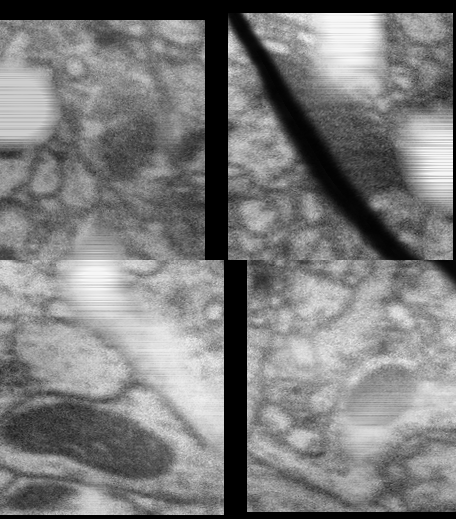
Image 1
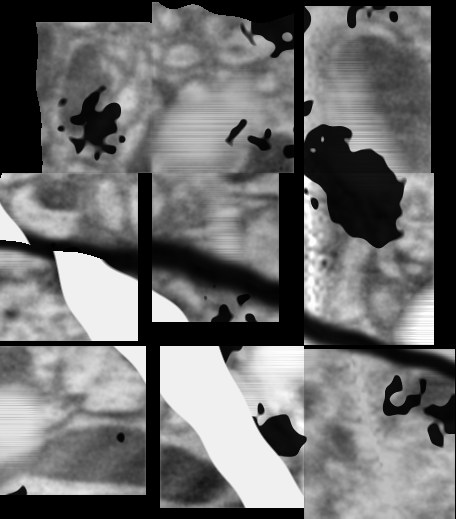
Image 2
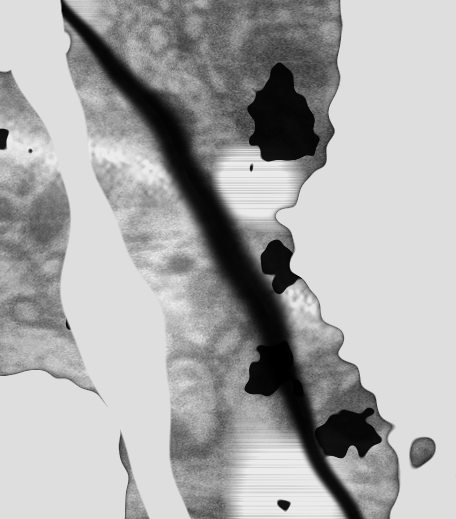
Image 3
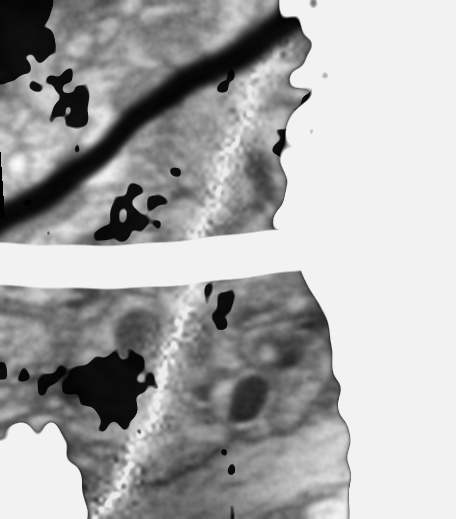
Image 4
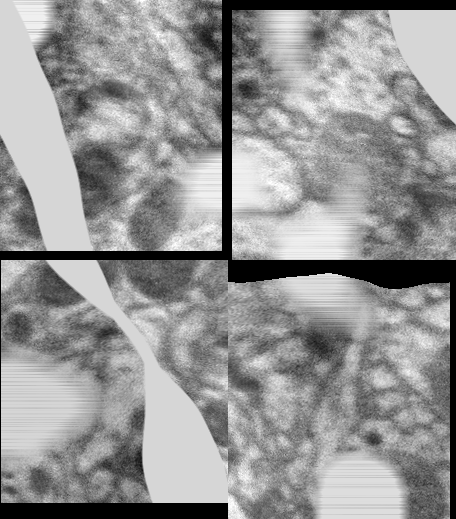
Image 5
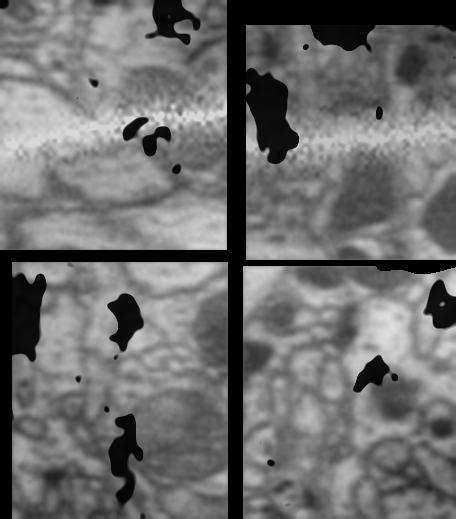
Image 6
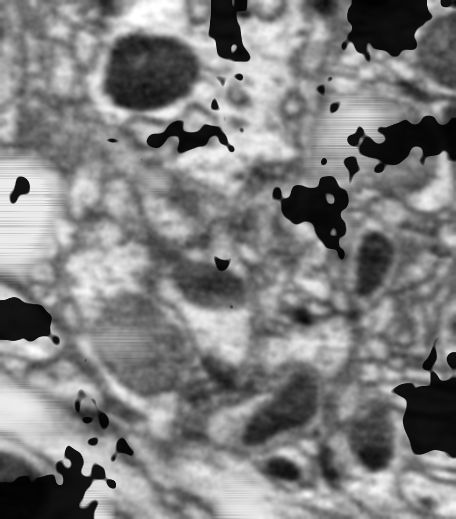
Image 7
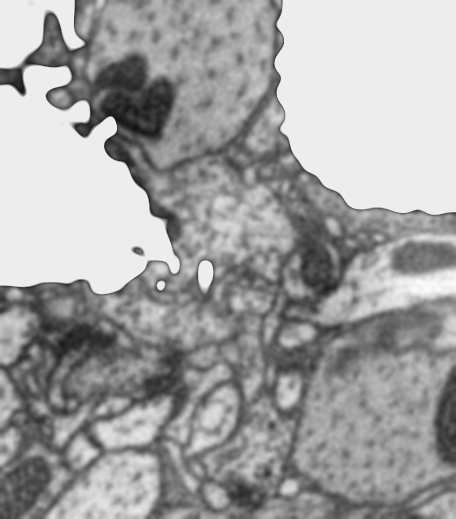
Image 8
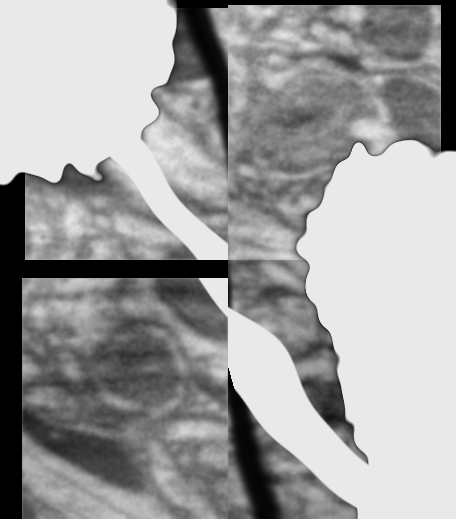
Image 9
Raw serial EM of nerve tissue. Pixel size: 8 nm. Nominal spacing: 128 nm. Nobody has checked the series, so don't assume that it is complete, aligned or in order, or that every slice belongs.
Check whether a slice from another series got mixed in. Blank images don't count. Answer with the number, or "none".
8

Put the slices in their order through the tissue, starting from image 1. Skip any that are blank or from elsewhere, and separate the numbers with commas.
1, 2, 3, 4, 5, 6, 7, 9

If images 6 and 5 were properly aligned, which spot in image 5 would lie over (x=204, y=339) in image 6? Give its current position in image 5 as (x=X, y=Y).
(x=438, y=390)

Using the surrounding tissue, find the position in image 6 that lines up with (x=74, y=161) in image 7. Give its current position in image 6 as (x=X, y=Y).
(x=327, y=483)

